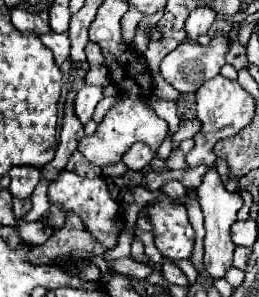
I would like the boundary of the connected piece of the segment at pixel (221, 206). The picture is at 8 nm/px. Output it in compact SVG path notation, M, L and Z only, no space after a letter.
M217 168L207 170L203 184L197 188L197 194L199 194L201 210L205 214L205 230L207 230L207 234L205 234L205 272L211 278L223 278L225 272L233 266L235 244L231 242L229 228L237 220L237 212L243 206L243 200L239 194L231 194L223 188L223 182L221 182L221 176L217 174Z

